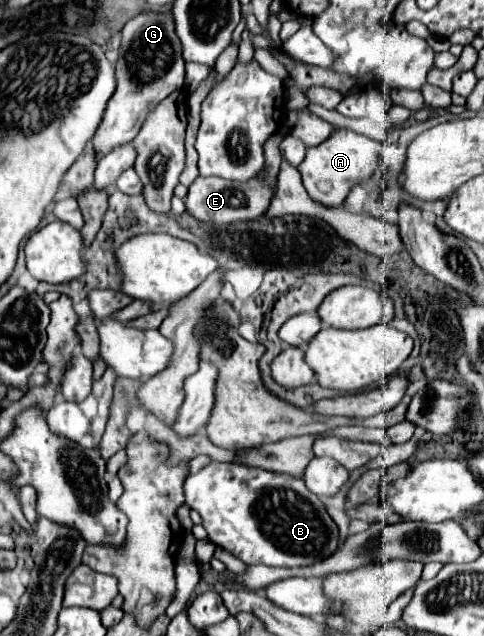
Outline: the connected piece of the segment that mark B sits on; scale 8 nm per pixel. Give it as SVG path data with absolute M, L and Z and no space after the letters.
M212 461L184 481L184 495L186 505L200 513L208 539L242 559L246 565L262 563L270 567L308 567L332 555L340 541L338 527L328 515L322 499L314 497L302 479L290 477L288 473L272 473L264 469L260 475L252 475L248 465Z

